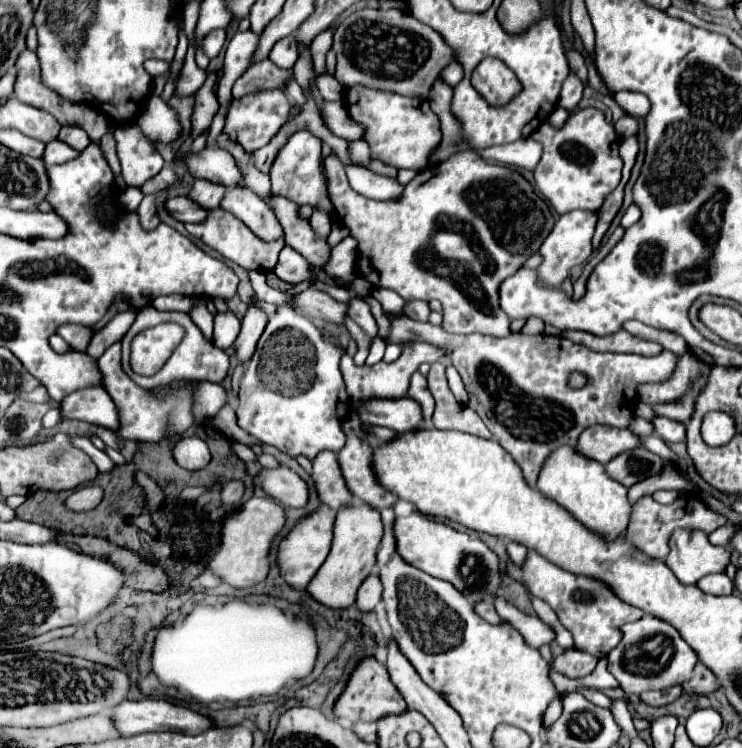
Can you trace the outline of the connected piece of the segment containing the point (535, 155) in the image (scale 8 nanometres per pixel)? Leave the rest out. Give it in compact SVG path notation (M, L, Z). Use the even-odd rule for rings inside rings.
M527 137L519 139L511 145L499 145L499 147L489 147L483 151L477 151L485 159L495 159L501 165L509 167L523 167L523 169L535 169L541 157L541 143Z

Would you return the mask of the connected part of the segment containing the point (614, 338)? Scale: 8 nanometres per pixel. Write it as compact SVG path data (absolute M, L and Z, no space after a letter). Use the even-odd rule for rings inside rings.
M563 331L563 337L571 339L573 343L581 343L593 351L611 351L611 353L637 353L637 355L659 355L663 351L663 347L655 341L647 341L647 339L639 339L627 331L617 331L615 335L607 335L607 337L595 337L587 331Z

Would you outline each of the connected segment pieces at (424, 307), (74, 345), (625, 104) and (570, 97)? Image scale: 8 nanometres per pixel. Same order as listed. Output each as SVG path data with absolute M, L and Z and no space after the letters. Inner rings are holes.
M405 301L403 315L415 321L427 321L429 319L429 305L425 301Z
M65 325L57 331L57 335L61 335L69 343L71 349L85 353L87 347L89 347L93 329L87 329L87 327L81 327L81 325Z
M619 91L613 97L619 103L619 107L625 109L627 113L631 113L631 115L647 115L647 111L649 111L649 101L641 93Z
M571 75L563 83L563 89L561 89L561 95L559 95L559 105L565 107L567 111L573 111L573 109L577 109L581 95L583 95L583 83L577 75Z

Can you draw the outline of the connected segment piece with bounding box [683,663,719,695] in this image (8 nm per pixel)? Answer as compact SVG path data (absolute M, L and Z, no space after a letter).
M697 663L693 679L689 683L685 683L683 689L685 691L695 691L699 695L705 695L705 693L711 693L711 691L719 689L719 683L717 683L715 675L703 663Z

